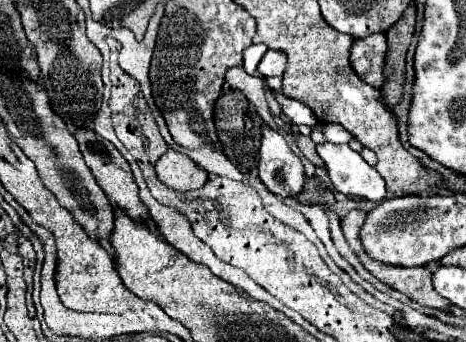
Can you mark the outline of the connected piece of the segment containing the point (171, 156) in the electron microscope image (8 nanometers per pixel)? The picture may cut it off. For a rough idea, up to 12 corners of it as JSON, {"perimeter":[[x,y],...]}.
{"perimeter":[[173,149],[155,163],[165,187],[201,189],[209,177]]}

